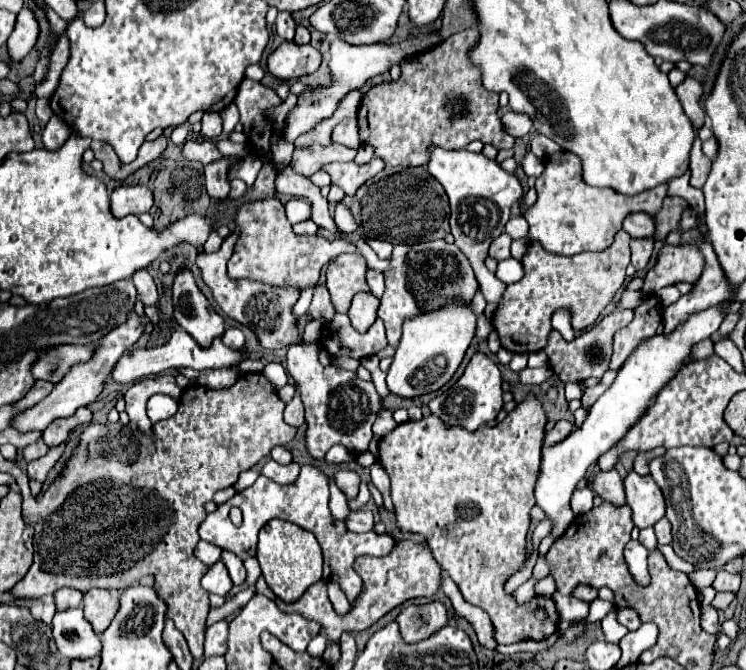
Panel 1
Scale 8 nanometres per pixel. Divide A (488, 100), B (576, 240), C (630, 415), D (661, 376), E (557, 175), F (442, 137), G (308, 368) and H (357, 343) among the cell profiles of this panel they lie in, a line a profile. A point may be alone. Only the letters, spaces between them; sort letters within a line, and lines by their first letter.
A F
B E
C D
G
H

